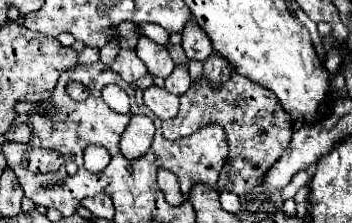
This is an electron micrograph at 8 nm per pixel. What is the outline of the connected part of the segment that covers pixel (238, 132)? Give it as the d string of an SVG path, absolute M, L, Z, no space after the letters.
M231 74L231 78L219 90L213 90L205 78L191 84L189 92L181 96L179 114L173 120L165 120L161 130L163 138L177 140L192 135L207 124L219 124L225 130L229 144L227 164L219 176L219 190L229 188L245 198L247 190L261 184L265 172L271 168L271 164L275 164L275 160L279 160L291 142L293 132L289 120L291 118L271 90L251 82L245 76Z

